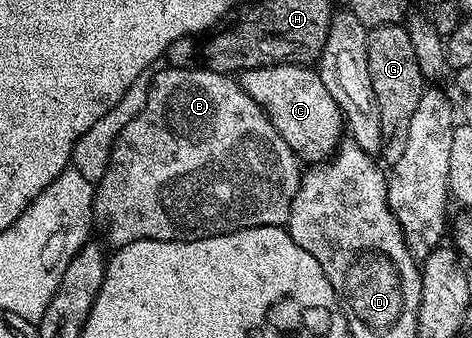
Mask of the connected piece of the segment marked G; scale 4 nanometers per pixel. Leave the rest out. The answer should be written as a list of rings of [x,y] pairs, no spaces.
[[[407,25],[371,27],[368,32],[366,56],[370,84],[374,84],[374,96],[378,100],[378,112],[382,116],[379,157],[385,163],[393,164],[401,159],[402,152],[406,149],[410,120],[413,119],[426,89],[426,79],[418,68],[418,56],[414,56],[414,44],[410,44]]]

